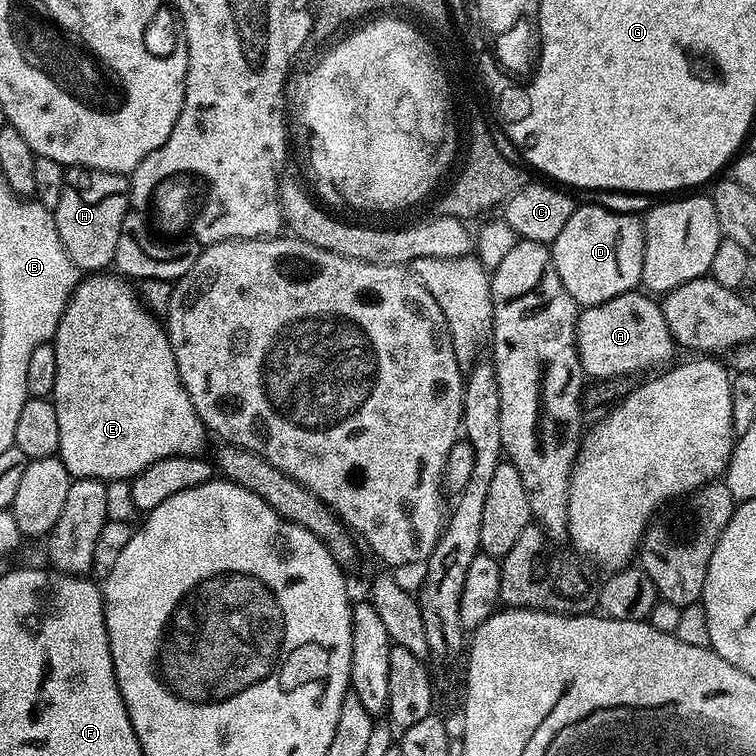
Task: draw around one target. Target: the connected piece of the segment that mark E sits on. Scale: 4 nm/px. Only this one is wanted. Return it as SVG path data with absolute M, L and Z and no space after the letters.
M108 274L85 275L73 290L72 297L68 299L68 305L64 308L62 318L58 322L58 330L51 341L54 346L54 358L58 358L58 375L54 378L54 390L50 399L58 414L58 442L60 443L58 455L70 475L78 480L131 481L133 476L146 470L146 466L150 466L162 458L201 455L205 451L204 443L210 440L210 433L204 427L202 418L194 410L194 406L190 402L190 394L186 394L186 390L182 386L182 378L178 374L178 362L174 362L174 350L170 346L167 327L145 307L137 289L127 279L116 274L104 275Z

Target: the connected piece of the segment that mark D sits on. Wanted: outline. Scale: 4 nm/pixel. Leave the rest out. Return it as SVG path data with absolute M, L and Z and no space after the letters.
M581 203L570 214L570 222L562 226L562 234L551 245L554 266L566 294L577 306L598 306L623 292L633 291L642 278L644 257L644 226L639 219Z

